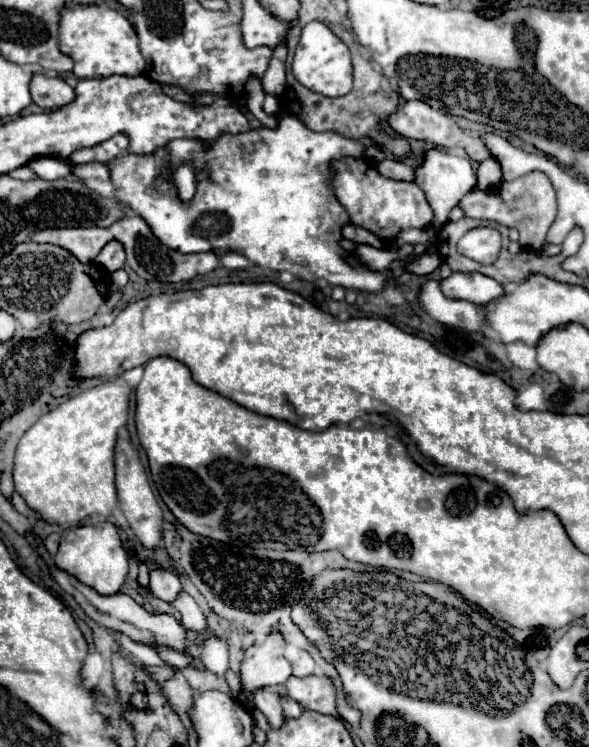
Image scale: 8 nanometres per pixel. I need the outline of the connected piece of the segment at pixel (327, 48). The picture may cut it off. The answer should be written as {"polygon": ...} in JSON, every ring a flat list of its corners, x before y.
{"polygon":[[318,20,306,24,301,31,292,73,303,86,324,96,344,96,352,90,352,64,348,46,324,22]]}

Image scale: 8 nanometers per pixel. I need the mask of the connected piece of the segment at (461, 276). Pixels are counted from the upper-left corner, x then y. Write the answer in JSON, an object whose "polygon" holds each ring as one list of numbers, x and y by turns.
{"polygon":[[452,272,448,278,440,280,440,290,448,298,470,300,474,304,490,304,504,294,504,288,480,272]]}

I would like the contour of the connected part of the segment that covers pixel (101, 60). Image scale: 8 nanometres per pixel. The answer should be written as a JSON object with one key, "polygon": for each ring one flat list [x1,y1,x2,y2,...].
{"polygon":[[100,4,100,6,70,6,60,14,60,50,74,60,76,78,104,78,112,74,138,76,144,72,144,56,130,20]]}

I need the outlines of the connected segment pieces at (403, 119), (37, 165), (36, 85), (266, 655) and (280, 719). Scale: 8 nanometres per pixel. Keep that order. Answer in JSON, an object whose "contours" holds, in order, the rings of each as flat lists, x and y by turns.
{"contours":[[[420,100,406,102,406,104,400,106,392,116,388,116,386,122,390,124,390,128,392,128,394,132,398,132,398,134,404,136,404,138,424,140,424,142,428,142,428,144,432,144,432,146,438,146,438,148,462,148,462,150,464,150,472,160,476,160,476,162,482,162,482,160,486,160,486,158,492,156,492,154,488,152,488,146,484,144,484,140,482,140,480,136,476,136,476,134,466,134,464,130,460,130,460,128,456,126,456,122,454,122,450,116,432,110,428,104,424,104,424,102,420,102]],[[40,156,28,162,28,166,42,178,42,180,58,180,68,178,72,172,72,166,68,160,56,158,56,156]],[[36,72,32,76,30,94,40,108,50,108,50,110,56,110,74,100,74,88,70,88,60,76,48,78,42,72]],[[270,632,262,644,246,648,242,660,242,686,246,694,252,694,262,686,284,684,292,674,292,664,284,656,284,636]],[[268,690,254,692,254,704,266,716,266,720,268,720,272,730,282,728,286,724,286,716,284,716,282,704,280,704,280,700,272,692,268,692]]]}

